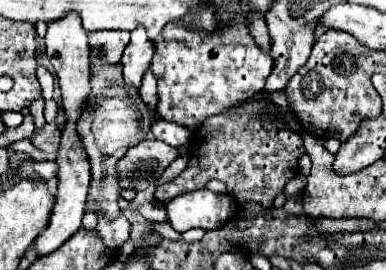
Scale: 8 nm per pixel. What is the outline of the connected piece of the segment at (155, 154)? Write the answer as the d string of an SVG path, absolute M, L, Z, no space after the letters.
M157 139L137 143L117 163L119 189L133 189L137 193L147 189L149 181L155 181L177 155L175 147Z

